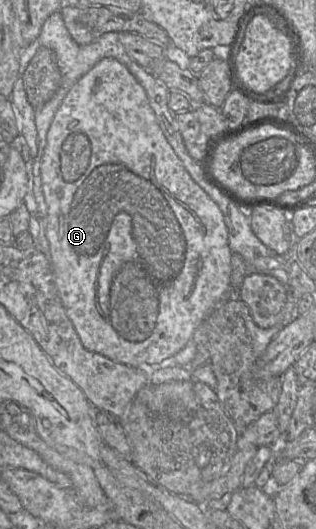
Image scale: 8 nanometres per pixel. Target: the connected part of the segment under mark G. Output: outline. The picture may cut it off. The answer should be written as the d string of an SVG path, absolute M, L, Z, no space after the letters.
M117 59L100 60L63 98L47 132L40 178L47 205L45 232L55 284L66 314L87 350L131 367L158 364L183 349L210 312L224 299L229 299L232 251L222 212L185 169L162 132L144 88Z

